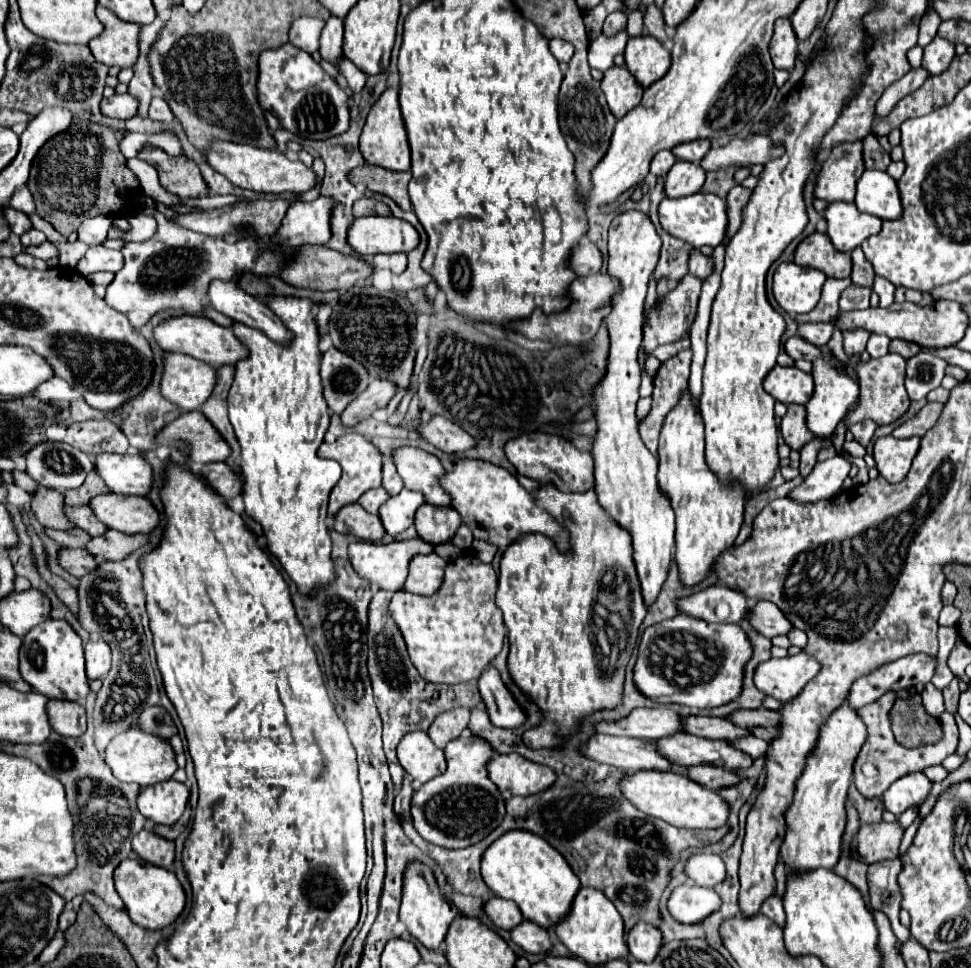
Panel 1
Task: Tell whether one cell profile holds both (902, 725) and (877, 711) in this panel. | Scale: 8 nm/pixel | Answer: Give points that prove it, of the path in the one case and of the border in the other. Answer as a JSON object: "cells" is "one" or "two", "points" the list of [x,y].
{"cells":"two","points":[[897,699],[889,713],[896,742],[899,742],[900,746],[911,749],[925,745],[934,745],[938,742]]}

